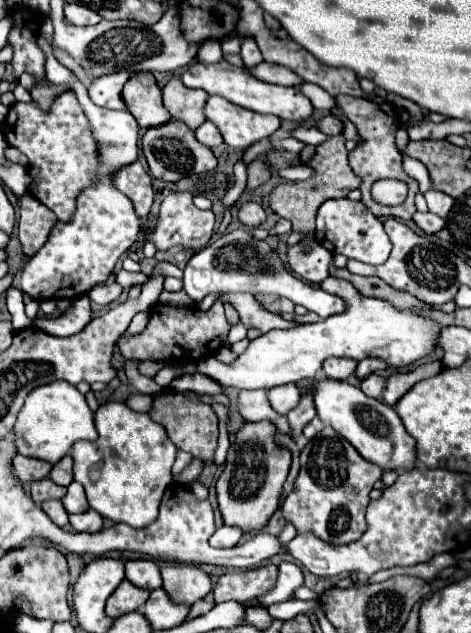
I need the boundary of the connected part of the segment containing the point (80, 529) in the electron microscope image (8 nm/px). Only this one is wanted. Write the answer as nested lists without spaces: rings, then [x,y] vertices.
[[[89,509],[85,513],[71,515],[69,521],[77,533],[97,533],[97,531],[101,531],[101,525],[103,525],[103,517],[93,509]]]

